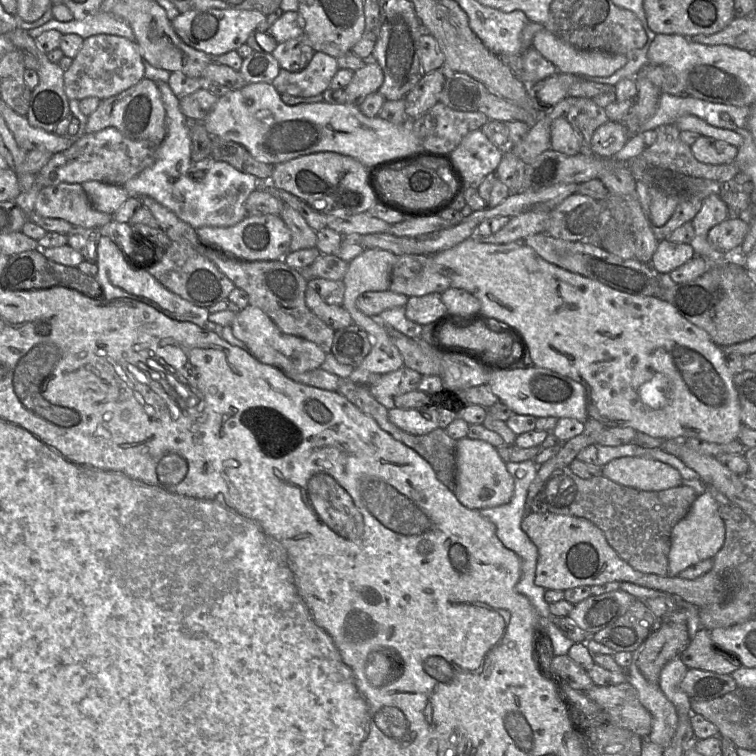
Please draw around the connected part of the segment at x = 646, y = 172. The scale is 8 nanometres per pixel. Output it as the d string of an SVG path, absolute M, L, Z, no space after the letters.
M641 154L628 163L628 167L636 181L642 181L650 194L650 217L656 226L664 225L674 213L676 207L691 199L704 200L708 196L719 195L720 185L714 180L689 176L666 167L647 163Z

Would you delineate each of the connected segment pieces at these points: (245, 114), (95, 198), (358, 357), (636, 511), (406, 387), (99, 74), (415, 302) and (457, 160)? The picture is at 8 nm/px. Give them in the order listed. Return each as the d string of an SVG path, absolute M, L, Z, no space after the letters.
M269 83L246 84L241 89L229 91L218 98L202 123L212 137L238 143L245 147L256 160L273 166L317 152L336 152L350 156L367 168L386 160L418 158L436 152L423 148L419 138L411 129L410 120L401 124L393 124L378 116L367 117L361 113L358 106L347 103L319 102L287 105L282 101L281 94Z
M86 181L81 184L92 205L101 212L111 214L129 198L123 185L99 181Z
M351 324L335 331L330 353L339 363L357 368L372 346L372 337L359 326Z
M568 467L552 472L537 494L555 514L582 517L600 528L618 555L637 571L668 576L668 556L673 527L697 498L695 490L679 485L660 491L643 491L620 485L604 475L582 479Z
M402 366L394 372L382 374L380 379L366 386L373 397L395 397L416 390L421 377L419 372Z
M98 34L83 40L78 54L64 71L64 89L69 101L80 101L88 97L107 99L136 85L144 77L143 58L136 41L124 37Z
M440 293L411 296L404 310L407 319L420 325L432 324L448 311L441 300Z
M481 131L468 133L450 153L466 187L476 186L497 169L503 149L494 145Z

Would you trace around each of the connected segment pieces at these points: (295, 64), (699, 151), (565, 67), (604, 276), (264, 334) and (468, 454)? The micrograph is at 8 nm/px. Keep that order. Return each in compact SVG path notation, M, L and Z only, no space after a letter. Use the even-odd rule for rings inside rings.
M303 34L298 38L278 43L271 54L282 69L298 72L309 64L314 52Z
M700 135L690 146L694 157L705 164L727 164L734 162L738 148L725 141Z
M541 28L531 46L556 66L560 73L576 76L607 77L622 68L627 57L599 50L580 50Z
M539 233L527 236L520 242L532 248L551 264L619 291L634 295L654 296L659 286L659 273L651 267L651 264L642 263L635 258L623 259L585 241L566 241L546 233Z
M249 305L241 309L231 327L234 336L245 344L246 349L258 361L278 368L285 374L300 374L315 370L326 359L326 353L317 344L281 332L269 316L256 306Z
M467 436L457 440L456 479L453 492L463 506L478 510L502 505L510 500L513 491L513 478L493 445Z

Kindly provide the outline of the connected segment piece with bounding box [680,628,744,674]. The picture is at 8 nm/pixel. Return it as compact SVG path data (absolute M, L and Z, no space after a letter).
M700 628L680 654L685 666L711 671L718 674L731 674L741 666L737 658L715 648L710 631Z

